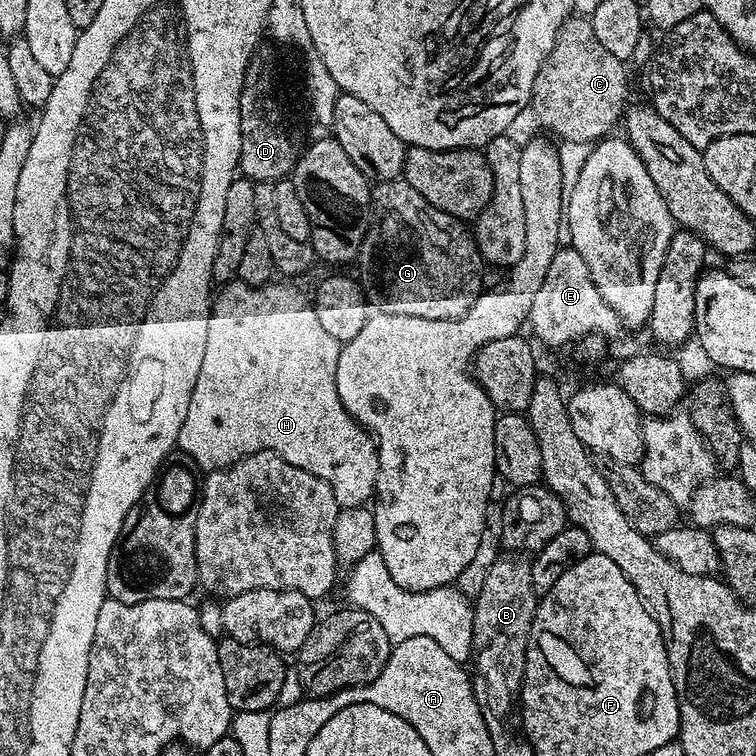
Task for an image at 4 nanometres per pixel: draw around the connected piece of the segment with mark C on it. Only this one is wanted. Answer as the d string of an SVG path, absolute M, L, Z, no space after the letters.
M576 14L565 20L560 33L556 35L550 54L542 62L538 70L538 78L534 78L532 103L530 105L536 116L536 123L541 129L549 128L561 141L582 142L591 145L609 135L608 132L616 123L621 123L626 112L628 100L628 72L625 61L614 58L596 39L591 19Z

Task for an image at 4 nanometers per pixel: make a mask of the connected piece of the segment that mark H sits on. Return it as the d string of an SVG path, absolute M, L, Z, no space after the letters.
M232 282L220 297L215 297L208 313L202 370L198 370L198 382L194 382L190 410L186 410L186 422L178 430L176 448L184 451L204 474L229 468L255 452L273 452L326 481L341 508L363 507L375 495L380 459L375 439L352 419L338 398L336 371L341 341L321 326L315 307L300 297L298 289L276 283L253 286Z

